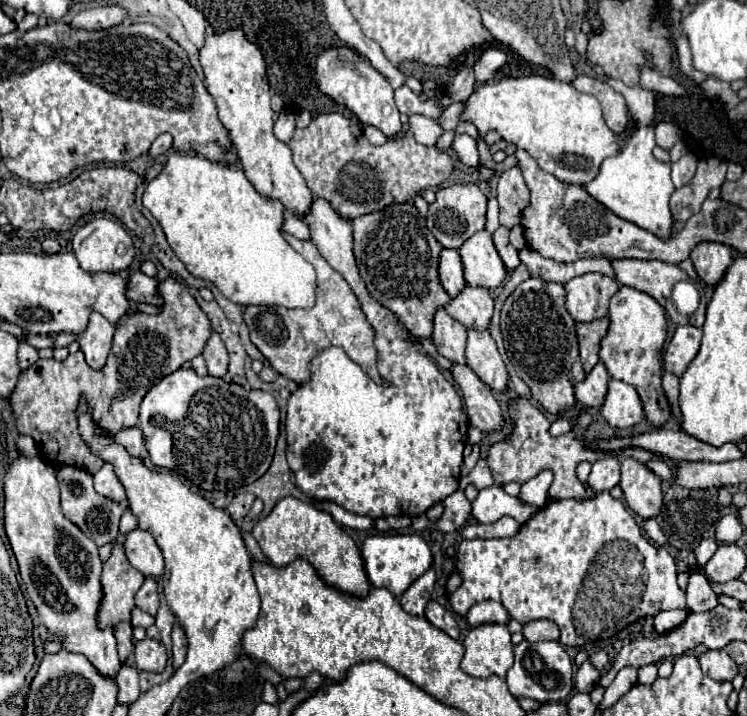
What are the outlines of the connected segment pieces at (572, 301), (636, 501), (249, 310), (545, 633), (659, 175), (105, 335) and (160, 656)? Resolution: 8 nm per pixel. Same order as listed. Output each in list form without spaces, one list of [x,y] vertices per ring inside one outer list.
[[[583,274],[565,284],[565,306],[575,322],[593,322],[605,318],[609,300],[617,294],[619,286],[613,278],[601,274]]]
[[[625,458],[621,462],[619,486],[623,488],[629,508],[643,520],[655,518],[661,512],[663,506],[661,482],[649,468],[645,468],[645,464],[633,458]]]
[[[283,234],[283,238],[317,270],[317,302],[313,308],[281,308],[281,306],[245,306],[243,320],[249,328],[251,342],[259,348],[259,352],[269,360],[271,368],[275,368],[281,376],[303,384],[309,380],[309,364],[311,358],[329,346],[341,346],[345,354],[357,362],[371,380],[381,382],[375,362],[377,362],[377,348],[373,344],[373,328],[369,326],[367,318],[363,316],[357,296],[343,280],[339,272],[335,272],[323,256],[319,256],[315,244],[311,240],[297,240],[291,234]]]
[[[533,620],[523,626],[523,636],[529,642],[541,642],[541,640],[559,640],[559,628],[553,620]]]
[[[653,126],[637,128],[631,138],[627,140],[621,154],[605,158],[597,176],[583,184],[583,188],[603,206],[607,206],[619,218],[633,222],[647,232],[653,232],[659,238],[669,238],[673,218],[669,212],[669,198],[675,190],[671,182],[671,166],[653,158],[651,150],[655,148],[655,130]]]
[[[99,312],[91,314],[87,330],[83,334],[79,334],[79,338],[77,338],[77,342],[85,354],[85,360],[91,368],[105,366],[113,332],[115,332],[115,326],[111,322],[107,322]]]
[[[153,638],[135,642],[133,656],[135,656],[137,668],[145,672],[163,672],[167,666],[167,650],[159,640],[153,640]]]

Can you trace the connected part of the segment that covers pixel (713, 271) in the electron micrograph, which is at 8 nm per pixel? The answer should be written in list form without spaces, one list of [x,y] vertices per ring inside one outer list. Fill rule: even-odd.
[[[701,242],[693,248],[691,262],[699,278],[705,284],[715,286],[721,282],[725,270],[731,264],[731,248],[717,242]]]

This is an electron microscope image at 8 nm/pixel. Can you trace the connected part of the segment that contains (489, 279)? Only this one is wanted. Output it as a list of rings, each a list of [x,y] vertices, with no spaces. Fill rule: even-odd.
[[[481,230],[473,234],[459,250],[465,270],[465,280],[469,286],[481,286],[487,290],[495,290],[503,284],[507,276],[507,268],[493,246],[491,234]]]

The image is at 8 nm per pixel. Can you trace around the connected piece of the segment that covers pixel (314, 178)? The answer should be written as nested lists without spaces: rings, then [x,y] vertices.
[[[321,114],[307,128],[295,128],[295,134],[287,142],[287,146],[291,148],[293,162],[303,174],[313,196],[327,200],[333,210],[337,210],[345,220],[355,220],[375,210],[383,210],[395,202],[405,204],[425,188],[437,188],[437,184],[447,180],[455,168],[455,160],[449,154],[439,152],[435,146],[417,144],[411,132],[391,138],[383,146],[373,146],[367,142],[361,130],[355,130],[355,122],[345,118],[343,114]]]

